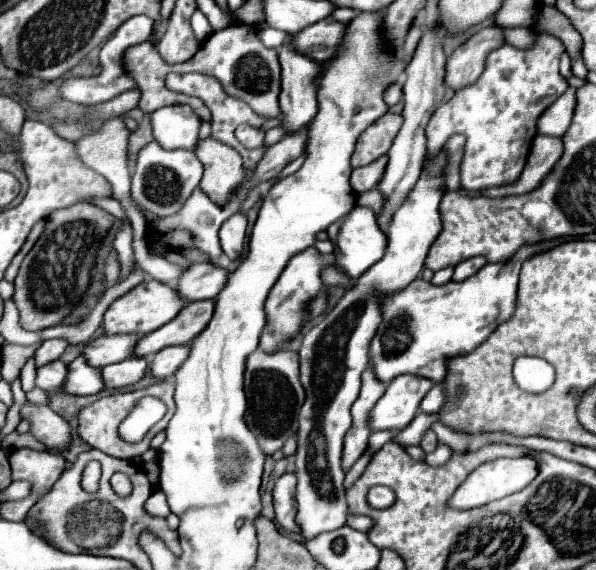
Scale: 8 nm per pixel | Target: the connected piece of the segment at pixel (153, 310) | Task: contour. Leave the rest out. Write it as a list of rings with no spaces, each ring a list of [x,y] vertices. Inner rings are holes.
[[[147,280],[147,282],[141,282],[139,286],[135,286],[133,290],[129,290],[127,294],[123,294],[121,298],[117,298],[107,308],[103,328],[107,334],[141,334],[141,336],[145,336],[145,334],[161,328],[163,324],[171,322],[183,306],[185,306],[185,300],[183,300],[183,296],[177,294],[177,288],[171,288],[157,280]]]

